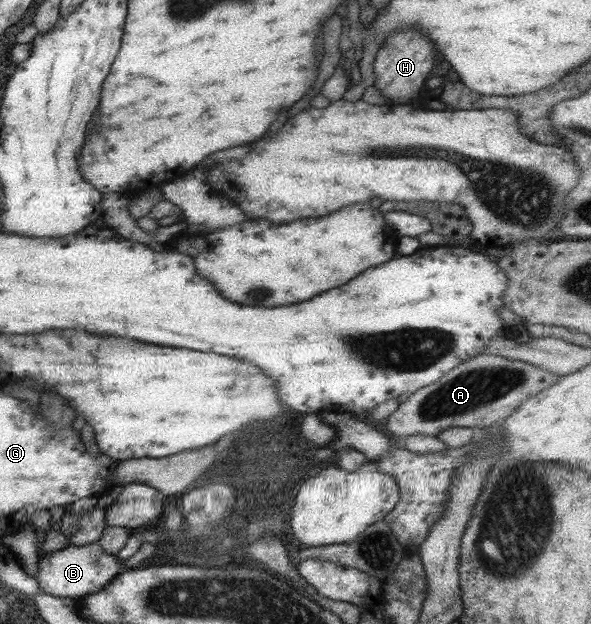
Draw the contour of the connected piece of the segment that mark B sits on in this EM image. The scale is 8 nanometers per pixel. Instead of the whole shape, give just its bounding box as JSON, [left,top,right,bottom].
[36,542,122,600]

